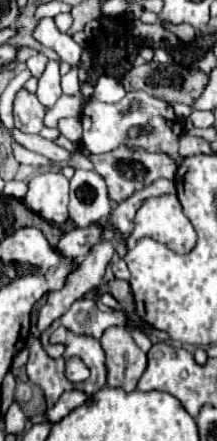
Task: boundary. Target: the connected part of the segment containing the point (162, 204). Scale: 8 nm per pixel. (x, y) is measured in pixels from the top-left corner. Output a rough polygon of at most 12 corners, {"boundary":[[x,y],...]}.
{"boundary":[[174,193],[142,203],[132,249],[142,237],[190,253],[196,231]]}

